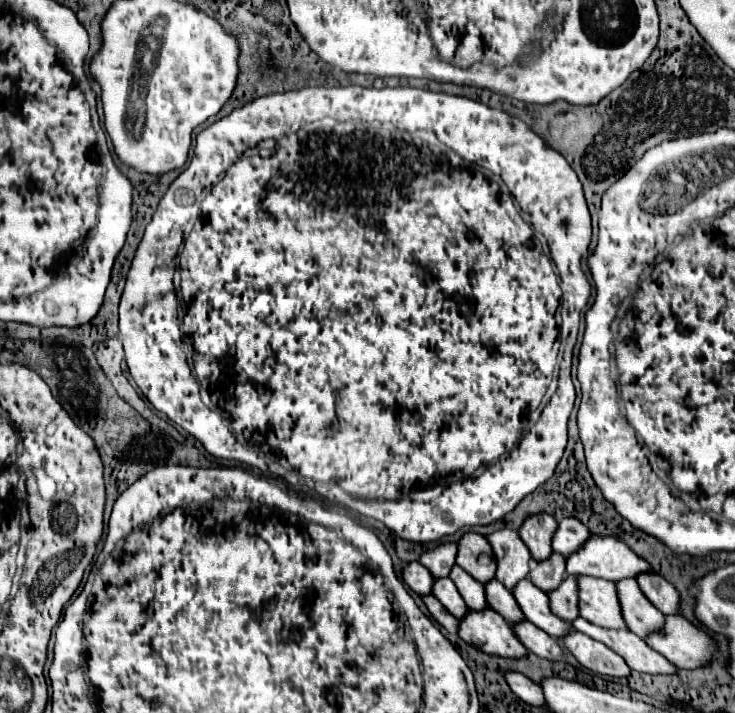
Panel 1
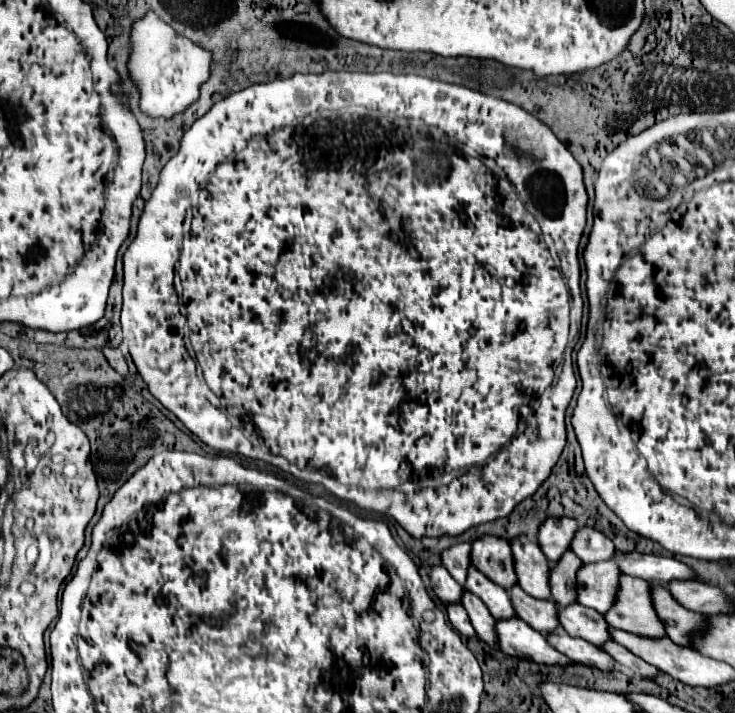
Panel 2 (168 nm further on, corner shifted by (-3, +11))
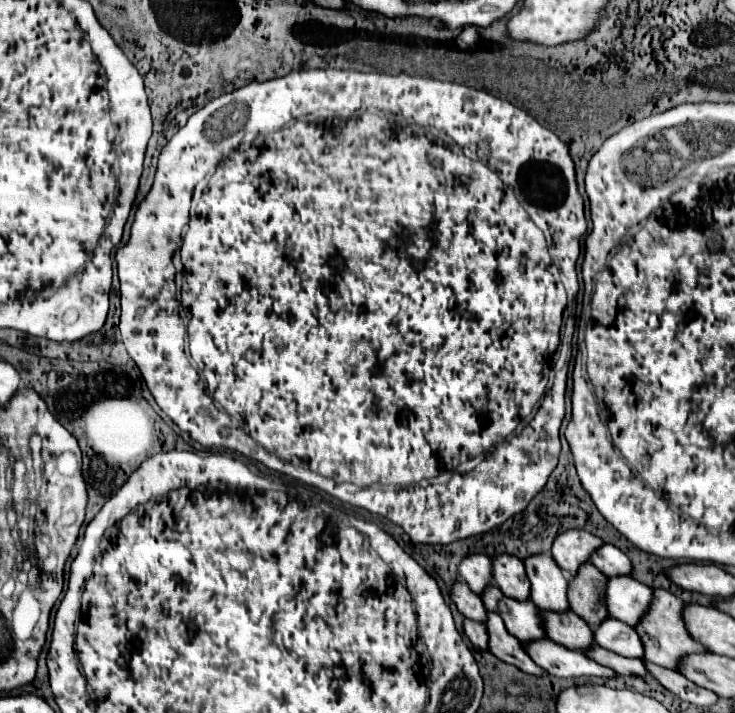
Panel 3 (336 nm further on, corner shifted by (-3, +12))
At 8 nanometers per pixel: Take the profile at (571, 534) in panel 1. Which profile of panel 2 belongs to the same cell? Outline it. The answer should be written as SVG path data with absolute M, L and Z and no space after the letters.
M578 527L578 533L574 535L574 541L570 549L584 561L584 563L596 563L596 561L608 561L616 547L614 543L600 531L592 527Z

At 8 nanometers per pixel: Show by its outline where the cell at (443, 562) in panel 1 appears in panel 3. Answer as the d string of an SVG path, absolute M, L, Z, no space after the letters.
M470 554L462 560L460 564L460 576L468 582L468 586L476 592L482 594L488 586L494 586L494 576L492 576L492 558L484 554Z

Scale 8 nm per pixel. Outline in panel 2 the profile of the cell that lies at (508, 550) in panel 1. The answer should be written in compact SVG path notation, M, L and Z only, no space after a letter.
M518 535L510 541L510 547L514 555L518 585L536 599L550 599L550 587L548 587L550 561L540 551L538 543L530 541L526 535Z

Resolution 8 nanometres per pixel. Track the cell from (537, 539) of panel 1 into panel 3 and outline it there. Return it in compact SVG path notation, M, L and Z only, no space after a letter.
M568 530L554 540L552 558L558 562L558 566L564 572L568 572L570 576L576 576L578 568L590 562L592 552L596 552L602 542L604 540L592 536L586 530Z

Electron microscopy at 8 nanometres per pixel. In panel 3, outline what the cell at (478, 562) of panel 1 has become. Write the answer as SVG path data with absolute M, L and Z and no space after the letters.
M500 554L494 558L494 580L496 586L514 600L528 600L530 598L530 580L526 576L522 560L516 556Z

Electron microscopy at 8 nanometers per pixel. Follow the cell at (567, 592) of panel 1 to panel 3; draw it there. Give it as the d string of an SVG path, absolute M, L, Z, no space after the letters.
M630 576L608 578L606 586L606 606L610 616L636 626L646 616L654 598L654 590Z

